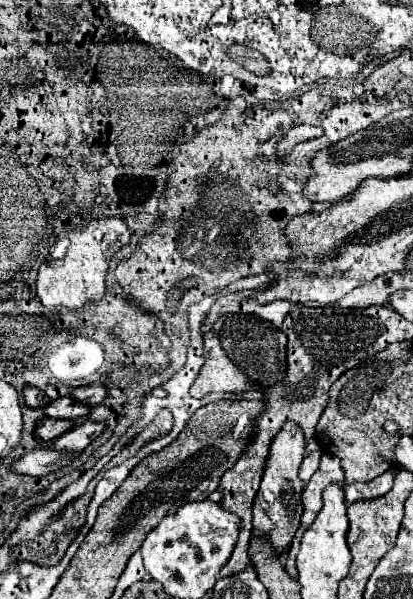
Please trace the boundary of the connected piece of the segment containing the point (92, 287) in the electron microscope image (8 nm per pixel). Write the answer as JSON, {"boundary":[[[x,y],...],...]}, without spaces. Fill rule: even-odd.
{"boundary":[[[118,217],[106,221],[90,219],[86,227],[78,227],[76,231],[72,231],[72,245],[68,243],[68,239],[60,239],[52,253],[52,257],[60,261],[50,261],[42,265],[38,271],[36,291],[42,305],[48,307],[52,313],[58,313],[58,307],[66,307],[78,313],[84,305],[102,299],[106,293],[106,271],[110,267],[110,261],[128,243],[130,243],[130,231],[126,223]]]}

